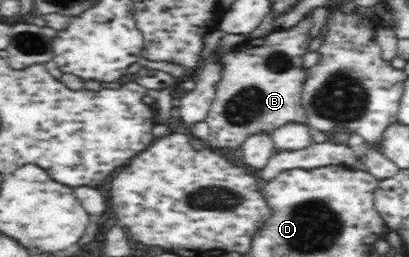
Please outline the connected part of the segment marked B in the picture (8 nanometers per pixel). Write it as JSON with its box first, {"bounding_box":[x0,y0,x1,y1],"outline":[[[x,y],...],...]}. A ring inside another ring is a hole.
{"bounding_box":[207,18,315,148],"outline":[[[305,18],[305,20],[301,20],[299,24],[295,24],[289,28],[279,28],[273,30],[268,35],[264,37],[259,37],[253,40],[249,40],[249,42],[244,42],[234,51],[230,51],[225,53],[221,58],[221,80],[215,84],[215,98],[213,99],[212,105],[210,106],[211,110],[209,110],[209,114],[207,114],[207,124],[209,124],[209,128],[211,128],[211,132],[209,132],[209,144],[211,146],[215,146],[215,148],[239,148],[249,136],[254,134],[265,133],[267,135],[271,135],[274,130],[277,130],[278,127],[285,126],[287,122],[293,123],[305,123],[308,125],[308,121],[306,118],[305,109],[302,108],[301,99],[302,99],[302,88],[307,76],[307,68],[303,66],[303,55],[309,52],[309,43],[315,38],[315,36],[310,35],[309,30],[313,26],[313,20],[311,18]]]}

